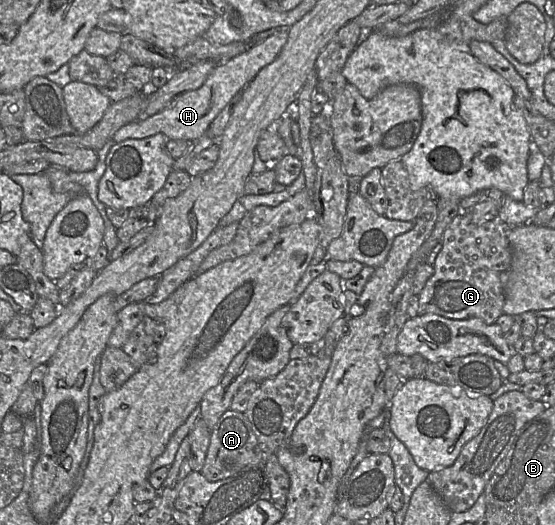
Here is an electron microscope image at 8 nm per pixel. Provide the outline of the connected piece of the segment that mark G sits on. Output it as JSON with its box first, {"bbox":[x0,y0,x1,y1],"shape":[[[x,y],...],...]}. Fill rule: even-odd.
{"bbox":[419,214,512,324],"shape":[[[470,214],[457,215],[444,232],[442,249],[434,266],[434,274],[419,294],[419,315],[436,314],[449,319],[480,318],[494,324],[503,314],[505,273],[512,254],[509,243],[511,227],[500,218],[475,224]]]}

